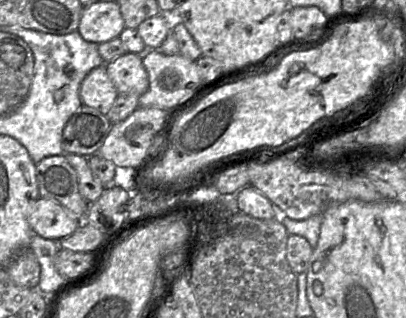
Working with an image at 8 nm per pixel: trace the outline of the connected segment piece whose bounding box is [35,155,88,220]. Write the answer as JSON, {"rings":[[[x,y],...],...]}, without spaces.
{"rings":[[[64,155],[48,156],[35,164],[39,197],[58,201],[78,220],[88,212],[88,202],[81,196],[74,168]]]}

